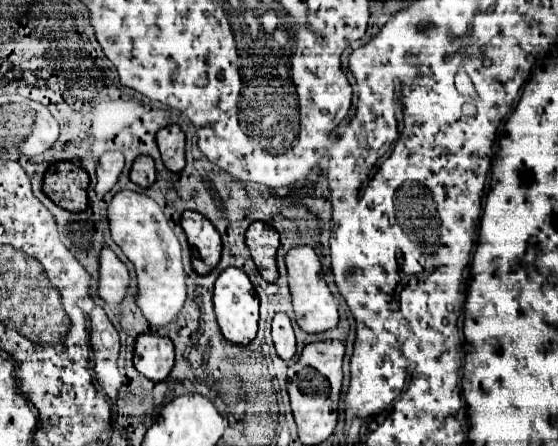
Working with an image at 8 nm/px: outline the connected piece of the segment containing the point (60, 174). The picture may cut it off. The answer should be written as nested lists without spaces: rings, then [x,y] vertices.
[[[71,161],[53,163],[47,169],[43,181],[45,195],[63,209],[69,209],[73,213],[81,213],[87,209],[87,187],[87,171]]]

